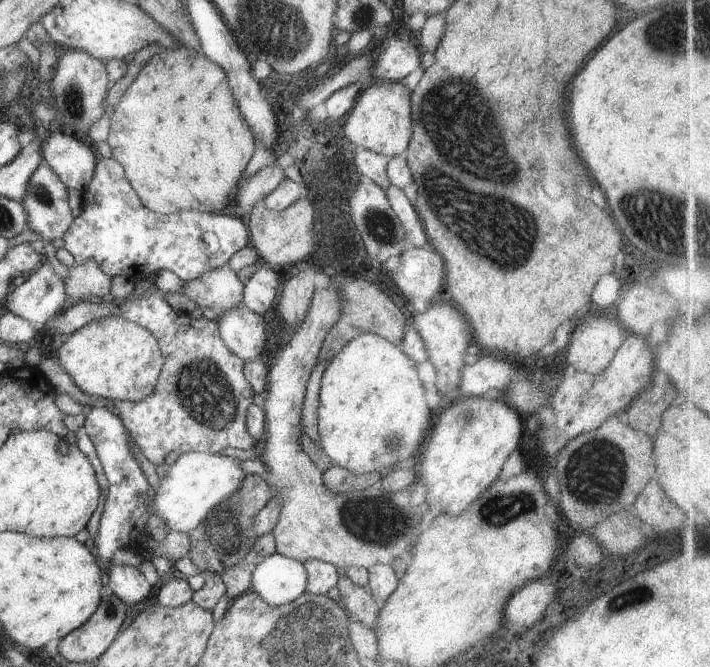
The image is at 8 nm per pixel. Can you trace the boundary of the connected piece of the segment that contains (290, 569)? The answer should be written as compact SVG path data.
M279 553L264 558L253 572L252 590L268 605L286 605L306 591L307 573L298 560Z

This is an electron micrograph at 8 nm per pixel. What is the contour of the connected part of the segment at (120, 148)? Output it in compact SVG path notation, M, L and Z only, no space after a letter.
M184 46L177 50L163 48L162 52L158 52L154 58L148 60L148 64L138 73L138 78L130 86L127 86L126 92L122 94L122 98L117 97L117 100L118 106L114 108L112 116L109 116L111 127L107 143L112 149L112 158L122 164L126 179L130 182L132 189L147 210L160 215L168 215L179 211L223 214L228 210L231 206L232 198L235 198L239 192L238 182L241 179L240 176L246 170L246 165L250 162L252 154L254 154L254 136L252 136L248 124L242 118L236 99L232 96L226 73L218 64L214 64L203 53L196 53L193 49L188 49Z

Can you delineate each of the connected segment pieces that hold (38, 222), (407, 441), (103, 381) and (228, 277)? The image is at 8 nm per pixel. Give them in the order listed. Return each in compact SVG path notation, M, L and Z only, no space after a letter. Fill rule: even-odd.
M46 161L34 171L32 178L26 186L26 193L21 204L27 217L28 229L36 232L50 249L51 243L55 239L63 239L64 234L75 220L69 206L68 192L66 186L56 176Z
M365 333L349 341L327 364L321 379L318 408L318 446L330 458L349 472L381 473L409 458L416 458L430 428L430 410L425 388L417 374L417 366L396 346L380 336Z
M113 315L89 323L66 339L52 354L80 391L96 398L136 403L154 392L164 358L155 337L146 328Z
M229 264L214 268L182 284L178 294L190 298L198 309L215 313L241 306L243 283Z

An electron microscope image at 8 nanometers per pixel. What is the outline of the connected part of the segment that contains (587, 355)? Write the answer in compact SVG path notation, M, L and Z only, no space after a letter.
M583 314L567 346L567 362L576 371L601 373L614 358L627 333L625 327L620 328L604 316L590 316L584 322Z

